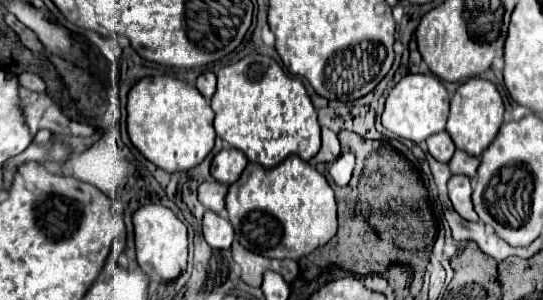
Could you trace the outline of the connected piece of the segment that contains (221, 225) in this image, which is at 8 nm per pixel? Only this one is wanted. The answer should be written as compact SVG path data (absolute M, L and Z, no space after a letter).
M206 210L202 226L204 226L204 238L206 238L206 242L212 248L224 250L224 248L232 246L234 228L232 228L232 224L226 218L222 218L220 214L214 214L214 212Z

